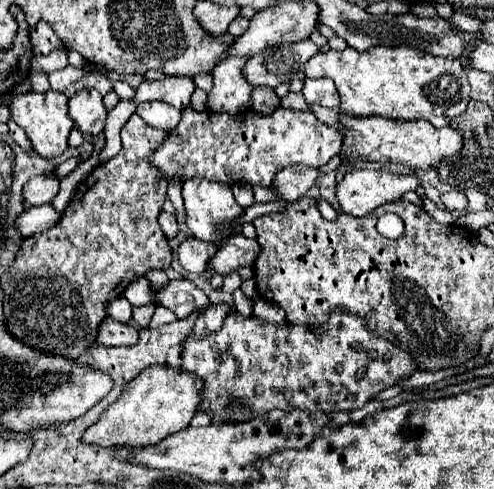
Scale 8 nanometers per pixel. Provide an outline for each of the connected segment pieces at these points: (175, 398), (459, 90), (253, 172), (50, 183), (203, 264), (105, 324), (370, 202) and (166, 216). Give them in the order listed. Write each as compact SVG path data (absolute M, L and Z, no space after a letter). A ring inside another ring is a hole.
M152 365L126 385L122 395L84 431L82 441L100 447L146 447L162 441L164 437L188 427L200 403L200 389L200 377L166 365Z
M406 45L372 47L362 53L352 47L346 47L344 51L322 49L306 63L306 77L330 77L340 93L340 111L358 117L382 115L388 119L402 119L402 121L424 119L430 121L434 127L444 127L454 117L462 115L470 101L470 83L466 79L466 71L460 65L460 61L432 57L430 53L420 53L416 49L408 49Z
M186 107L182 121L168 133L164 145L152 153L152 165L164 171L168 179L204 177L228 185L246 181L250 185L270 187L272 177L288 165L304 163L314 169L326 165L340 153L340 141L340 133L320 123L310 111L278 107L272 115L260 115L250 109L238 115L226 115Z
M32 177L24 185L24 201L28 205L40 205L50 203L58 193L58 179L56 177Z
M194 237L184 239L178 245L180 265L190 273L204 273L208 269L210 257L218 251L218 245L208 245L206 241L196 241Z
M106 317L100 323L96 345L120 347L120 345L136 345L136 343L138 343L138 331L128 324L118 323L110 317Z
M352 169L344 175L344 179L336 185L336 199L340 203L340 209L354 217L364 217L372 213L376 207L400 199L408 191L416 191L420 185L420 179L412 173L398 175L398 173L386 173L386 171L370 171L370 169Z
M160 211L158 221L160 221L160 227L162 227L164 235L166 235L168 239L174 239L176 233L178 233L178 221L176 221L176 215L170 215L170 213L166 213L166 211Z

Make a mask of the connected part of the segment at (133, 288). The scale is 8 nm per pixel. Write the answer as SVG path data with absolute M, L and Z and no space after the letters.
M144 277L132 281L132 283L128 285L128 289L124 291L124 297L126 297L132 305L154 303L154 291L152 291L152 285Z

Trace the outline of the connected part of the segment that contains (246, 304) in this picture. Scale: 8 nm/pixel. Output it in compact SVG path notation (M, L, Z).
M236 289L236 291L232 293L232 297L234 297L234 307L236 307L238 313L242 313L242 315L252 315L254 301L248 299L248 297L242 293L242 289Z

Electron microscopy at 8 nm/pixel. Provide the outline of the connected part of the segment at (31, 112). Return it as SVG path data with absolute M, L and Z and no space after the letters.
M46 91L46 93L12 93L10 95L10 117L16 121L28 135L32 149L40 157L60 157L68 149L68 135L72 131L72 119L68 117L68 97L58 91Z

